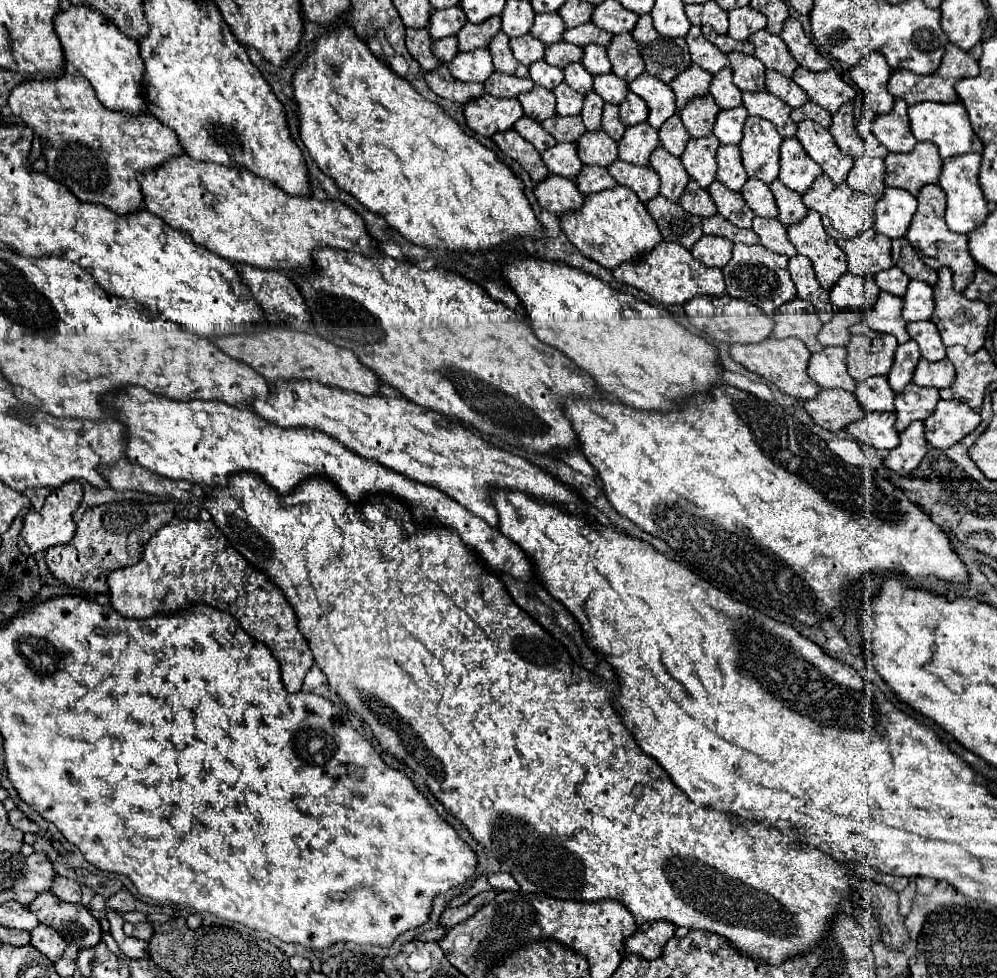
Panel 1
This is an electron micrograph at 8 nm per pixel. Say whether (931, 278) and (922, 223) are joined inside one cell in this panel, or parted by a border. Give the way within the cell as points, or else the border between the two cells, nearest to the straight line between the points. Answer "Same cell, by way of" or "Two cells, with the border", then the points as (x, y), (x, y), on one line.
Two cells, with the border (905, 237), (915, 249), (915, 252), (923, 259), (923, 262), (938, 271)

